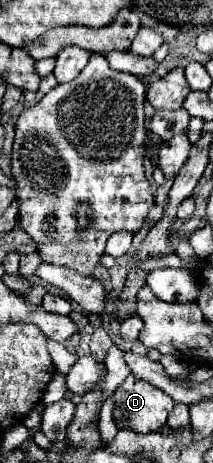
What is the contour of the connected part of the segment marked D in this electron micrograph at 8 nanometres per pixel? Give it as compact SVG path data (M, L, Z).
M127 376L113 394L113 420L117 428L133 428L149 434L165 426L175 402L153 384Z

